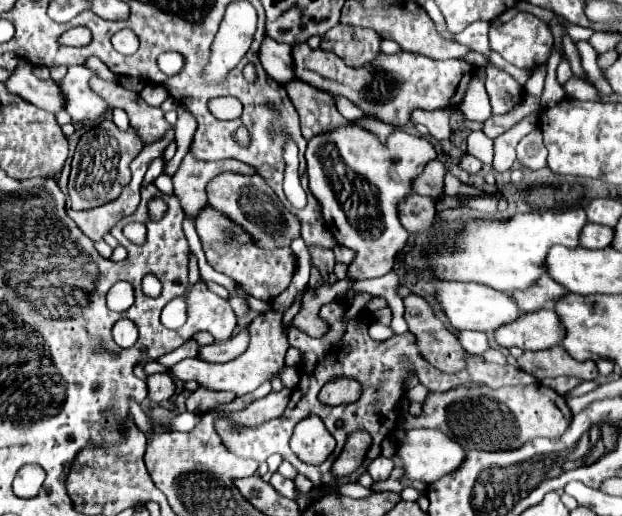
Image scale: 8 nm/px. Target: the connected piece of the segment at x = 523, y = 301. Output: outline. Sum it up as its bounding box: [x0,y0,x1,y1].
[513,276,569,312]

